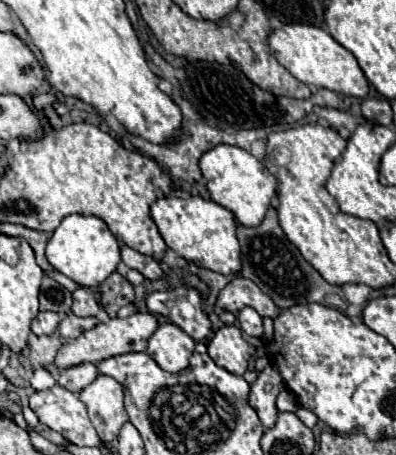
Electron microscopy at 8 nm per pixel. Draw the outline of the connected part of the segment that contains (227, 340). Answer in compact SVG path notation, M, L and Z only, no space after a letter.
M224 325L208 339L208 355L218 367L242 375L250 361L250 345L244 341L242 331L234 325Z

